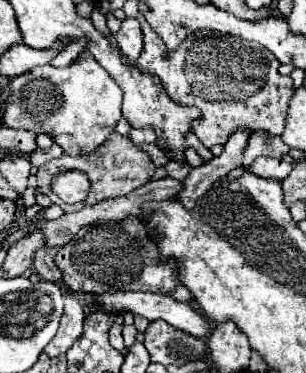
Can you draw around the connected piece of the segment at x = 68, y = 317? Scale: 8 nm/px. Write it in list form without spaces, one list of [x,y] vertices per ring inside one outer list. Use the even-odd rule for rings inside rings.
[[[72,297],[65,301],[65,313],[61,317],[59,331],[55,339],[45,347],[45,353],[49,357],[59,357],[63,355],[83,333],[83,319],[85,319],[85,309],[79,297]]]

